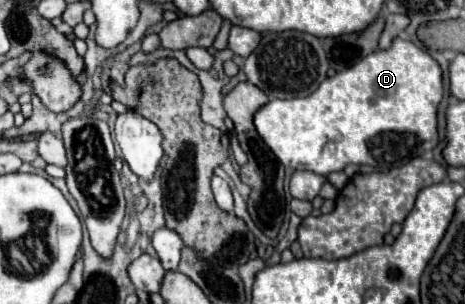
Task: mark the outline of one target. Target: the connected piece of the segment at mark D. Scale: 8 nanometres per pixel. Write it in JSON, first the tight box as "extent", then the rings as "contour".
{"extent":[255,39,443,175],"contour":[[[397,39],[387,51],[375,51],[353,67],[325,79],[315,93],[301,99],[273,99],[255,115],[255,129],[275,153],[275,157],[291,169],[329,175],[343,171],[345,165],[369,165],[379,171],[401,167],[415,157],[429,157],[439,145],[437,109],[443,101],[443,73],[439,63],[413,41]]]}

